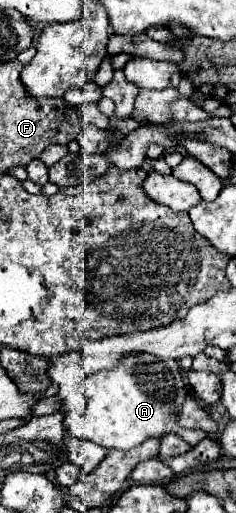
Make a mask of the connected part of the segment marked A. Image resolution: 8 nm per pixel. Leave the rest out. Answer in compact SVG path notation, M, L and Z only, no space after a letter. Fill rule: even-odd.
M68 351L50 359L50 381L58 385L58 399L62 403L64 427L70 435L94 441L106 449L128 451L148 437L162 437L164 433L178 433L190 445L206 437L202 429L182 429L174 413L182 405L186 383L182 383L180 367L174 359L158 359L156 355L130 353L122 355L114 369L88 373L88 363L78 351ZM79 396L86 399L86 409L79 412Z

